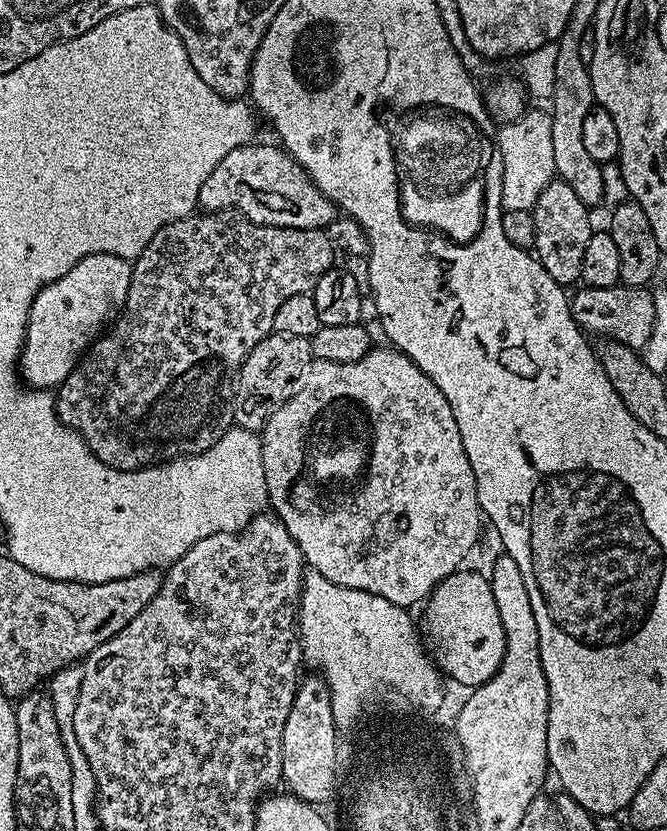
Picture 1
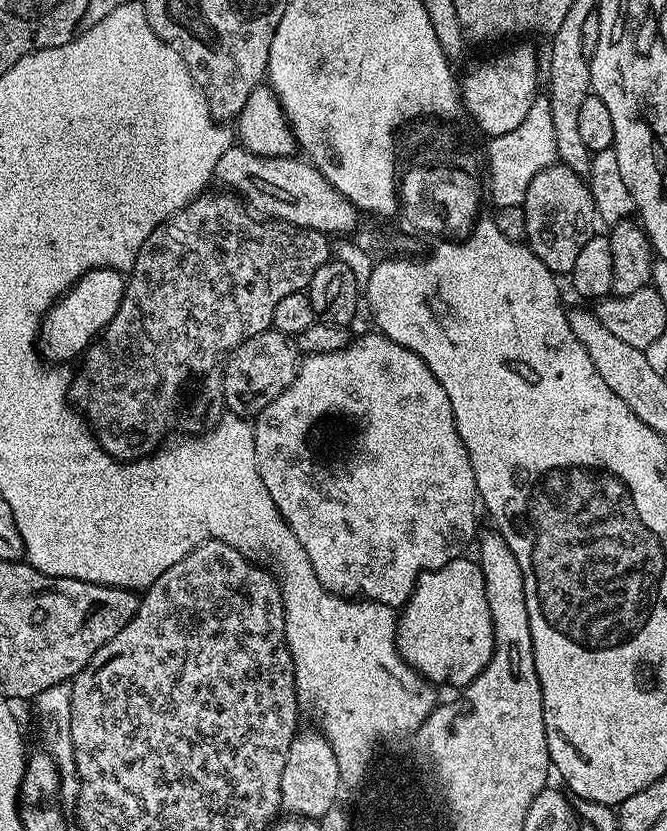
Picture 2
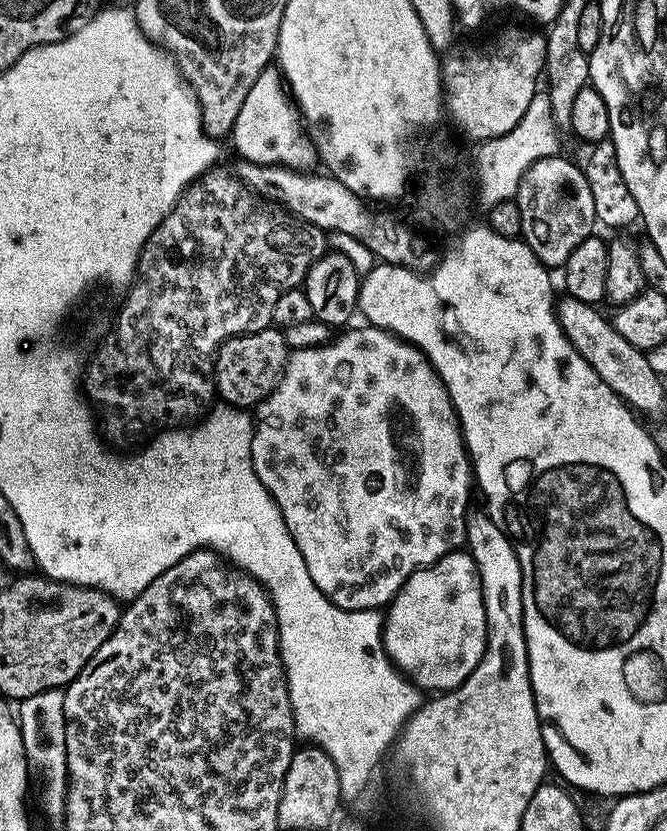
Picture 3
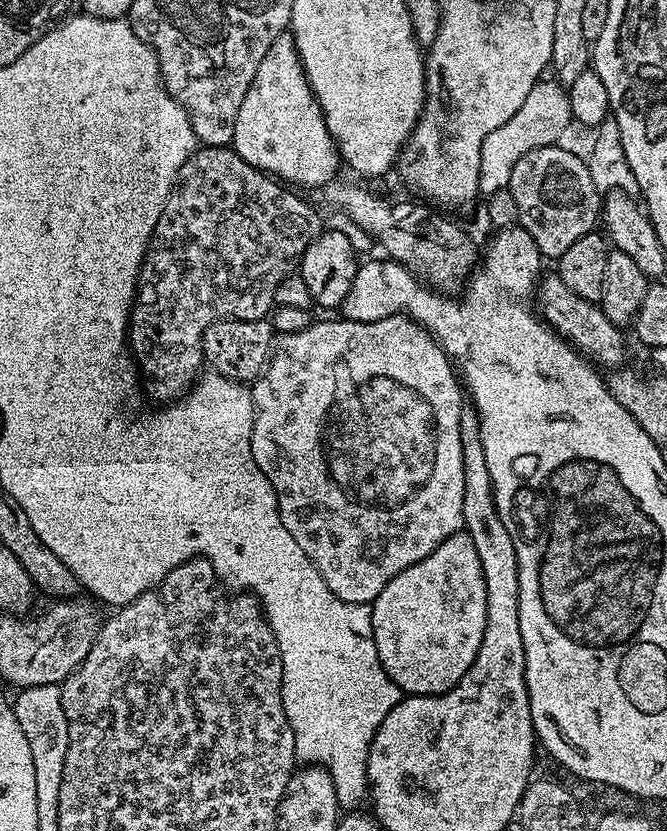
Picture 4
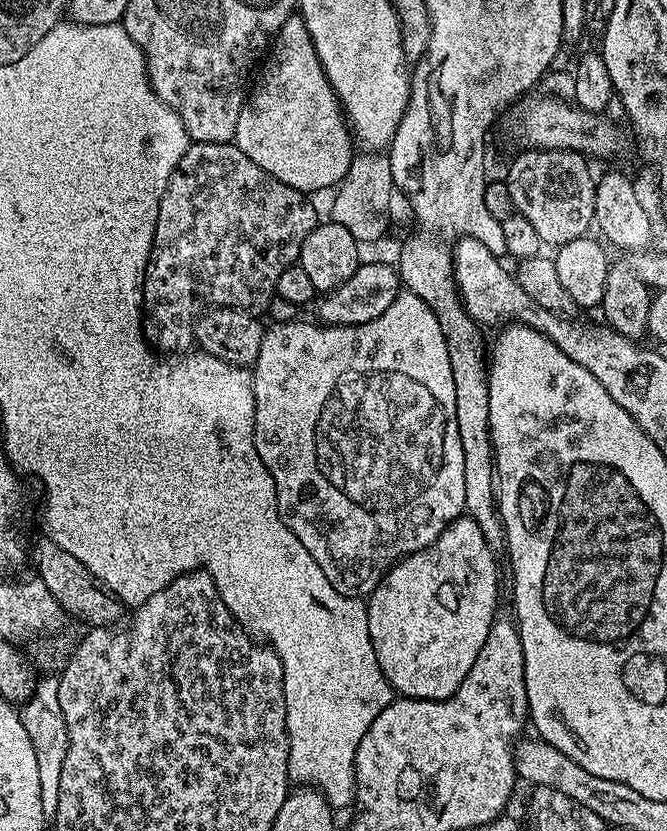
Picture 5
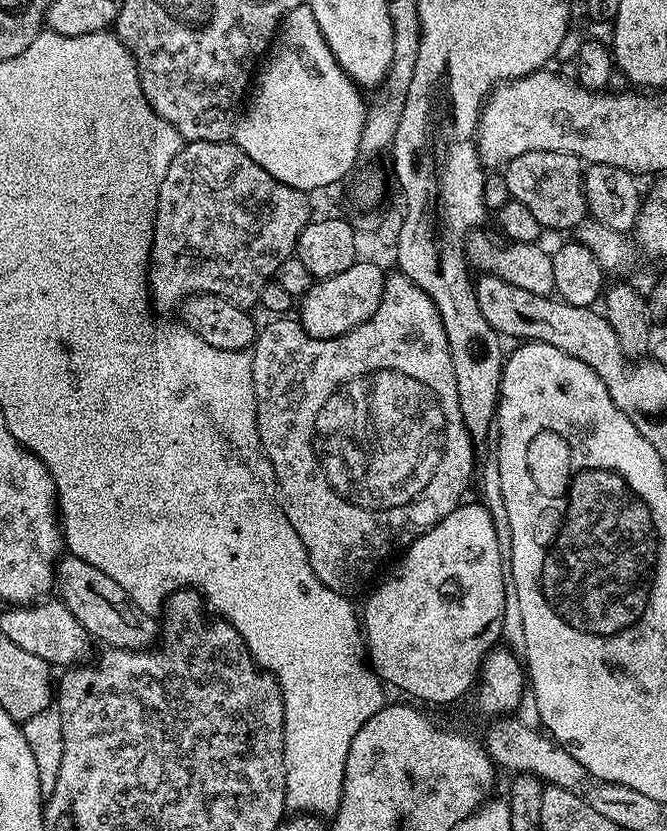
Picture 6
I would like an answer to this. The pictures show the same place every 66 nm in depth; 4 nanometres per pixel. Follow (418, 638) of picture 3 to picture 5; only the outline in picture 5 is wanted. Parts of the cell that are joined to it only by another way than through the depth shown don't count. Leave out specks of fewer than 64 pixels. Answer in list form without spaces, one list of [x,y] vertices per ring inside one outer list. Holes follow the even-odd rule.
[[[467,514],[459,516],[454,523],[448,524],[442,534],[430,546],[405,556],[403,560],[392,565],[380,579],[380,584],[367,597],[368,625],[370,626],[370,642],[374,642],[374,654],[378,658],[378,666],[382,674],[401,697],[409,700],[445,700],[450,698],[462,686],[466,674],[470,674],[470,666],[474,666],[474,658],[478,658],[478,650],[482,650],[482,642],[486,642],[486,634],[490,634],[492,621],[497,619],[496,587],[500,580],[496,577],[496,558],[494,549],[482,538],[482,530],[478,530],[478,522],[474,522]]]

